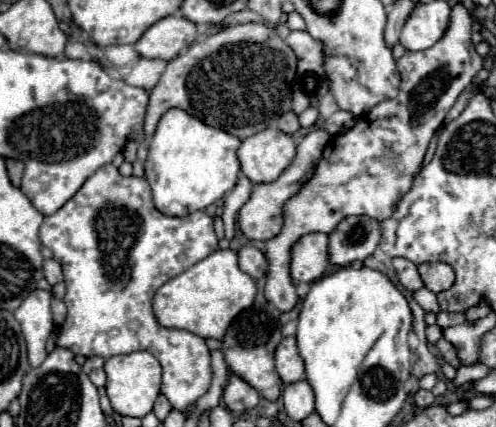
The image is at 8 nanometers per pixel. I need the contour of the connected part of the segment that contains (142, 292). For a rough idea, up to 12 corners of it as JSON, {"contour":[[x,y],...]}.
{"contour":[[97,169],[39,237],[61,263],[59,347],[159,359],[185,411],[205,339],[161,327],[163,283],[219,249],[145,177]]}

